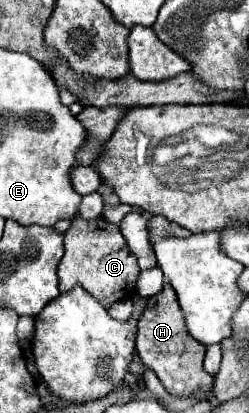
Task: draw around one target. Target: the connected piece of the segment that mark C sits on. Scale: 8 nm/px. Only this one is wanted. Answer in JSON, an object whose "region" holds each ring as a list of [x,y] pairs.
{"region":[[[82,217],[72,219],[70,229],[64,233],[64,257],[60,259],[58,265],[60,293],[66,293],[76,285],[80,285],[108,309],[112,303],[130,299],[136,293],[138,273],[140,269],[136,257],[126,247],[124,237],[114,223],[102,217],[90,221]]]}

